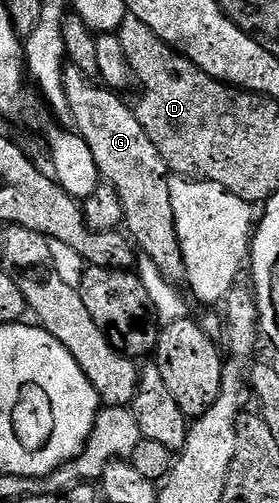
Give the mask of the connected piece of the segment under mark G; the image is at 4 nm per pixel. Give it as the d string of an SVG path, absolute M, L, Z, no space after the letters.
M72 65L66 66L65 101L68 114L73 114L72 126L76 134L87 141L87 149L91 149L91 157L95 157L95 165L104 182L119 193L125 214L124 226L134 244L142 252L145 250L144 254L155 261L166 279L177 281L184 276L185 262L177 236L175 213L171 209L171 172L151 137L147 137L143 125L139 125L136 110L130 104L128 107L120 97L116 90L98 85Z

